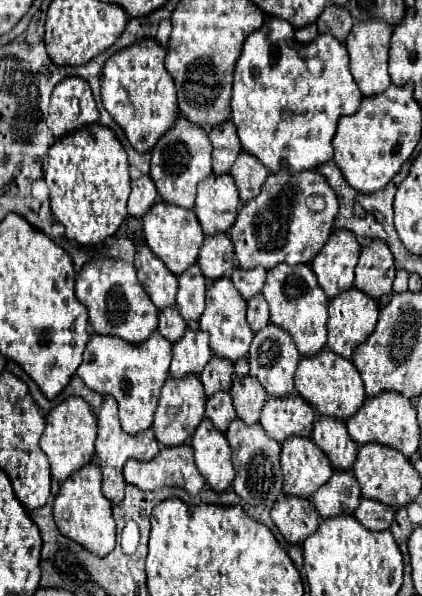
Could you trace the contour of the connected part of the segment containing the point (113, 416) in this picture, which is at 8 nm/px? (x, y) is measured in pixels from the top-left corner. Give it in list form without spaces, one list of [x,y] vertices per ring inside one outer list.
[[[111,395],[103,397],[103,405],[101,405],[97,419],[99,419],[99,433],[97,433],[97,441],[95,441],[95,457],[103,471],[103,495],[109,501],[119,503],[123,499],[123,491],[125,491],[125,479],[123,479],[125,461],[129,457],[139,459],[139,461],[149,461],[157,455],[159,445],[157,445],[153,429],[145,429],[143,433],[137,433],[137,435],[129,435],[123,431],[123,427],[119,423],[119,415],[117,415],[117,401]]]

